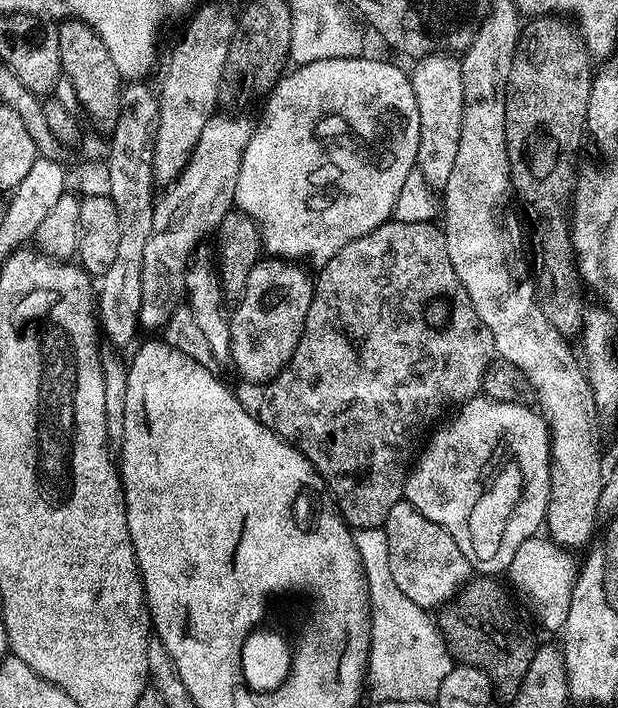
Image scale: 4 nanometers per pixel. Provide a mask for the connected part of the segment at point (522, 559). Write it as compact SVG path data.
M535 536L522 542L508 567L506 576L529 614L546 630L561 631L570 608L570 594L574 568L568 564L569 556L552 541Z

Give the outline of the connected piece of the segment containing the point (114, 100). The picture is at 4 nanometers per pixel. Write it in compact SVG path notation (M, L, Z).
M65 18L58 24L58 54L62 54L62 72L67 83L69 80L76 91L77 102L98 123L108 126L115 122L120 113L122 77L102 38L98 38L96 31L85 20Z

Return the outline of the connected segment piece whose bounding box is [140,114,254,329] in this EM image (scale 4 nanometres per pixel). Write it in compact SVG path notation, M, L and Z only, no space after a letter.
M212 116L210 122L202 126L202 134L188 164L165 191L169 192L159 197L154 214L154 232L146 244L144 255L140 322L145 329L156 328L167 322L172 312L172 299L182 292L181 281L177 278L183 277L187 270L193 248L205 239L207 232L215 233L222 218L233 211L242 156L253 131L253 121L248 121L244 116Z

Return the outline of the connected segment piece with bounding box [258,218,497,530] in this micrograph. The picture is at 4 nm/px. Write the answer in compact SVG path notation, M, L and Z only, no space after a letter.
M395 218L387 220L370 234L362 238L354 238L338 254L331 256L314 276L312 301L310 310L306 310L306 322L302 326L302 334L298 338L298 346L290 358L290 362L273 380L269 380L263 389L264 397L260 400L258 419L270 429L275 436L280 436L314 466L314 470L324 481L325 489L332 498L340 517L349 529L383 528L386 514L390 514L399 500L404 499L404 483L408 481L410 465L417 451L416 439L425 435L424 427L431 420L439 421L448 407L459 406L471 400L483 389L486 370L497 359L494 338L490 330L482 326L482 318L478 318L478 310L474 310L474 302L470 302L470 294L466 294L466 286L458 282L458 274L454 274L454 265L450 262L450 254L446 250L446 238L443 227L439 223L398 222Z

